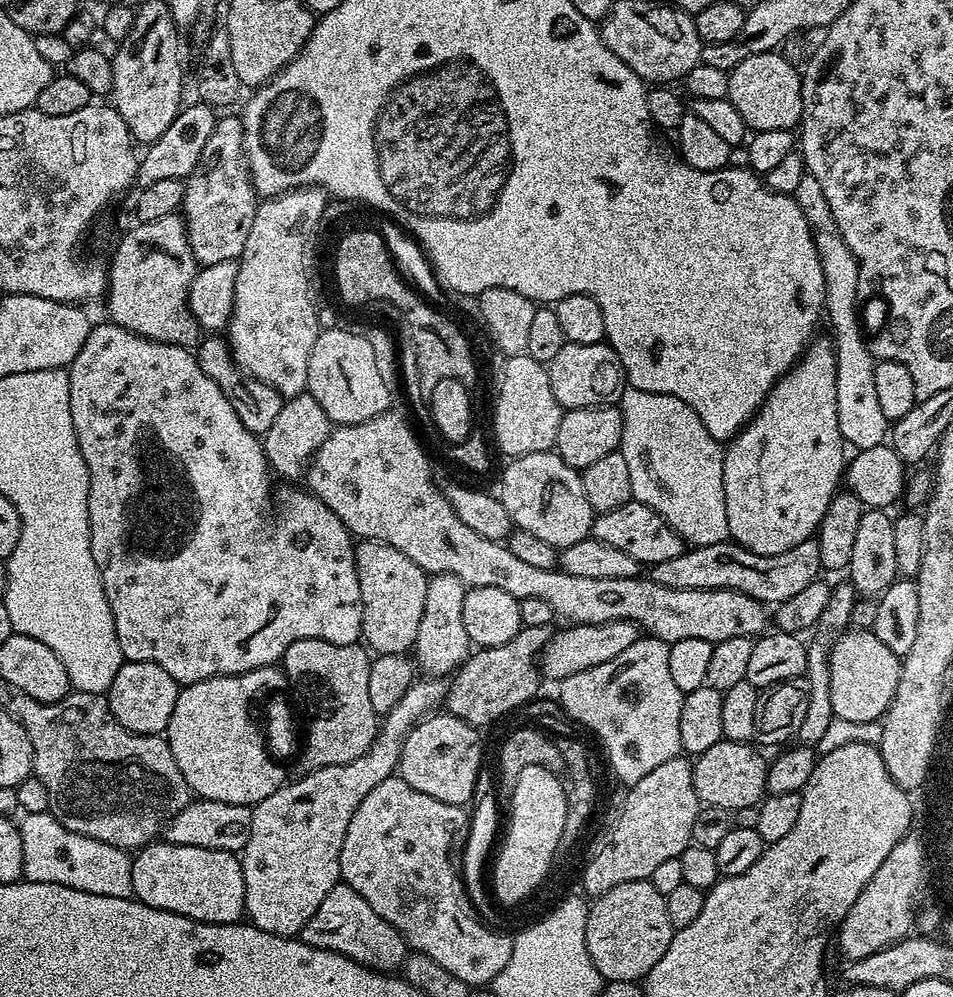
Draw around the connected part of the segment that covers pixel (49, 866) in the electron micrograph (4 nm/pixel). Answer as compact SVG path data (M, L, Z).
M49 811L42 814L27 814L24 821L19 821L22 838L22 866L24 880L30 882L46 882L58 886L70 886L74 890L82 890L90 894L102 894L106 898L129 899L132 896L132 856L125 849L115 848L101 840L86 838L74 830L66 830Z

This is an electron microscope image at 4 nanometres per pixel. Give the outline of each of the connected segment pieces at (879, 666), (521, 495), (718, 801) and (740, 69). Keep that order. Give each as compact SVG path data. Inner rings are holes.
M852 628L840 633L831 641L828 649L828 673L830 674L830 700L832 714L835 719L846 722L870 722L880 720L887 712L894 694L898 690L898 678L900 677L901 657L886 646L876 637L875 632L862 628Z
M554 450L517 456L507 463L500 476L498 495L515 527L550 542L557 550L591 537L594 513L590 498L586 498L583 475L577 469L562 462Z
M723 739L710 746L710 750L699 753L692 766L692 777L701 805L722 806L729 810L759 805L766 795L769 765L766 756L764 760L759 751L763 752L751 743Z
M779 51L740 58L738 66L728 73L727 100L742 114L742 122L752 132L762 130L793 130L802 118L802 72L780 56Z

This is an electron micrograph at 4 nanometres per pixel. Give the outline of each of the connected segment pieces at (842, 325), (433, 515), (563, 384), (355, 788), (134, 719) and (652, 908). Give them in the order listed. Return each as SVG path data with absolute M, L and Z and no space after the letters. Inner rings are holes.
M804 175L798 182L798 190L794 193L802 214L806 216L806 222L812 231L814 246L818 250L818 258L822 262L822 274L824 275L824 310L826 313L826 324L832 327L830 339L832 347L836 349L836 385L838 386L838 430L842 434L845 445L859 450L878 446L885 443L890 436L890 421L886 414L882 414L879 408L878 397L874 390L874 366L877 359L872 354L869 341L864 340L864 332L860 329L860 312L856 309L856 303L861 299L858 294L858 262L854 250L846 246L842 238L842 230L838 230L838 222L834 222L834 213L831 212L829 204L826 203L826 194L822 194L822 186L818 178Z
M389 410L378 414L374 418L370 418L366 422L358 422L357 424L342 424L333 427L328 433L328 437L322 446L312 457L306 469L307 487L310 489L311 495L316 496L326 506L330 506L330 510L334 510L334 514L338 514L338 518L347 526L353 537L360 540L377 540L383 544L394 546L394 550L402 550L402 554L406 554L406 558L410 558L410 562L418 562L418 566L426 573L435 574L437 572L452 572L454 578L458 578L468 588L477 588L478 586L498 586L498 590L506 590L506 594L510 594L516 600L522 598L546 598L546 602L550 602L550 606L556 612L557 617L564 622L572 624L605 624L606 622L614 622L615 620L629 620L640 625L645 633L648 632L649 637L655 638L657 641L667 645L678 642L682 638L702 638L711 644L722 642L726 638L734 638L735 636L751 636L753 638L761 635L769 627L768 612L769 609L765 605L760 604L754 598L750 598L741 592L735 592L729 588L722 590L674 590L665 584L654 582L650 578L578 578L575 574L566 574L561 572L559 567L550 570L542 570L538 566L529 566L527 562L522 562L518 558L514 558L514 554L510 554L507 543L491 540L490 538L482 538L482 534L474 534L474 530L470 530L470 526L466 526L466 522L462 522L462 518L458 518L458 514L454 514L454 510L448 502L447 495L443 491L436 489L436 484L432 481L432 468L428 465L428 456L420 449L420 444L416 441L416 436L412 433L412 428L399 416L395 410Z
M565 342L562 350L546 365L550 378L550 390L558 398L560 407L599 408L608 406L619 397L626 384L624 368L620 365L618 354L606 342L582 346Z
M417 679L406 690L406 694L402 694L398 706L394 706L394 710L390 710L383 717L376 734L376 741L372 743L370 751L362 754L362 758L354 758L354 762L346 762L342 766L319 768L305 776L289 779L278 790L274 790L270 798L254 805L250 822L250 838L246 838L246 846L244 851L239 853L238 859L244 879L244 910L247 919L255 928L279 936L299 937L306 922L310 922L314 910L322 906L322 898L330 894L334 885L341 883L342 838L346 838L346 826L350 826L350 818L354 818L354 810L358 810L358 802L362 802L362 798L366 798L366 794L370 794L370 790L374 790L378 782L394 775L400 763L402 746L408 731L433 710L439 709L445 695L446 684L443 679Z
M127 661L114 674L114 682L106 693L108 705L118 722L126 726L126 730L138 734L158 736L168 731L170 714L174 714L174 702L178 702L181 685L177 684L162 666L154 662Z
M651 879L635 880L616 884L614 890L606 890L606 894L595 897L591 901L586 918L586 950L605 981L635 980L643 981L648 971L666 954L666 946L674 943L674 929L670 922L670 914L666 914L666 902L658 890L654 890Z

